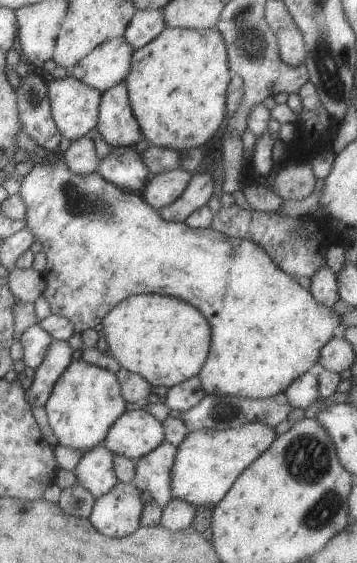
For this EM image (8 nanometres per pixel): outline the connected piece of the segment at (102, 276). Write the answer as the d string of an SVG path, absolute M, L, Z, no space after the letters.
M36 155L36 164L34 168L30 171L30 173L21 179L22 186L20 187L20 190L18 193L23 195L24 201L27 203L28 211L27 211L27 225L30 231L34 234L34 237L36 240L38 240L42 245L42 251L46 255L47 263L46 263L46 270L49 273L54 273L56 276L48 276L47 278L47 288L45 289L45 292L43 293L46 296L46 299L51 303L51 308L54 314L58 314L64 317L68 317L69 320L72 320L74 322L75 328L77 329L77 332L83 333L84 330L87 330L88 328L93 328L98 325L98 323L102 323L103 317L107 315L108 312L111 311L112 308L115 307L116 304L119 303L119 301L123 301L125 297L128 297L130 295L136 295L136 294L156 294L159 296L170 296L170 297L177 297L180 299L183 299L184 301L187 301L191 306L194 306L196 309L199 309L203 316L209 321L209 324L211 325L211 342L210 342L210 349L207 355L207 358L205 359L204 365L200 368L199 373L197 376L199 377L202 389L205 391L205 394L224 394L228 397L241 397L241 398L248 398L248 399L262 399L267 398L270 396L275 396L276 394L283 393L283 391L292 383L293 379L296 379L297 377L300 377L304 372L310 372L317 367L317 359L318 354L320 353L320 349L322 349L322 346L330 339L332 338L332 331L338 327L338 325L341 324L341 319L339 318L339 315L328 306L322 305L321 303L318 303L318 300L315 300L314 297L312 297L312 294L309 292L309 289L302 288L297 280L295 280L292 276L289 276L287 273L284 273L269 257L266 255L266 252L261 248L258 247L258 245L253 244L251 241L248 240L241 240L238 238L231 238L228 236L225 236L224 234L221 234L220 232L217 232L216 230L212 230L211 228L196 228L192 229L189 228L186 224L183 222L167 222L164 221L159 215L158 212L151 206L148 205L147 202L143 200L142 194L138 192L131 192L124 188L121 188L120 186L114 185L112 182L107 182L100 173L96 174L90 174L90 175L82 175L82 174L75 174L69 167L68 164L62 159L55 165L52 166L47 160L38 159Z

